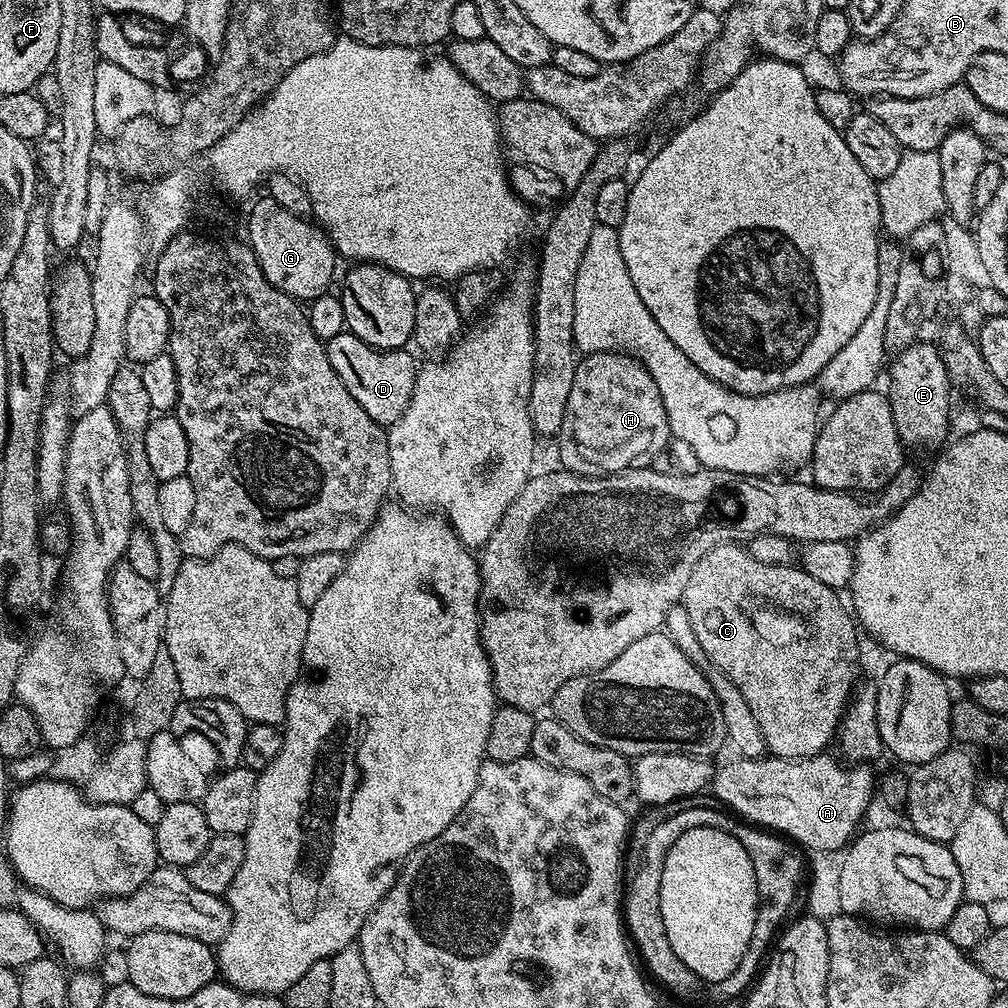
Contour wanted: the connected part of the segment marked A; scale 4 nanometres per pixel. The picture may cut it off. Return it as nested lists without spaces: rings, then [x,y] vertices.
[[[828,754],[808,756],[805,760],[735,759],[715,769],[710,781],[710,792],[713,792],[722,803],[729,804],[733,808],[729,809],[737,817],[761,829],[771,830],[795,842],[801,849],[810,848],[809,850],[813,853],[839,853],[857,835],[861,827],[859,826],[860,819],[867,814],[868,807],[872,804],[872,794],[874,798],[874,774],[872,778],[872,772],[868,769],[870,767],[846,766],[848,768],[843,768],[838,761],[831,760]]]

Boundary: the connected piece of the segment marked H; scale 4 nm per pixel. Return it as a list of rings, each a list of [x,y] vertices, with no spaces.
[[[622,352],[585,355],[576,365],[559,440],[563,467],[577,474],[623,472],[635,456],[662,451],[670,433],[666,406],[662,406],[662,394],[658,394],[654,378],[634,356]]]

